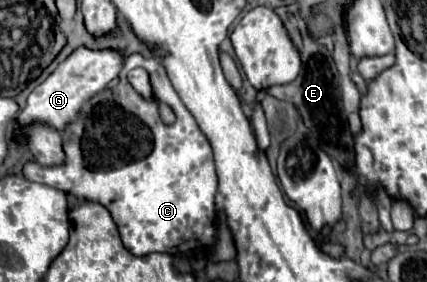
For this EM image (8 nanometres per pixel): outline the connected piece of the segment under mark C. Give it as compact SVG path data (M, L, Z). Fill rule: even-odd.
M131 55L119 73L119 79L121 81L115 87L115 95L113 91L105 89L97 97L99 103L91 107L91 111L81 111L79 119L75 123L69 123L67 129L63 131L63 149L67 155L65 165L43 167L39 163L27 163L23 167L25 177L29 181L57 187L65 193L75 195L77 199L87 199L105 205L119 227L123 245L133 255L147 255L153 251L163 251L169 255L179 255L179 253L189 255L195 251L209 249L209 245L215 241L215 191L217 191L217 173L215 173L211 145L197 127L193 115L187 111L187 107L171 87L159 57L145 59L141 55ZM135 67L143 67L149 71L155 93L153 101L145 101L127 83L127 73ZM159 101L167 103L177 115L177 121L173 125L165 125L161 121L157 109Z

